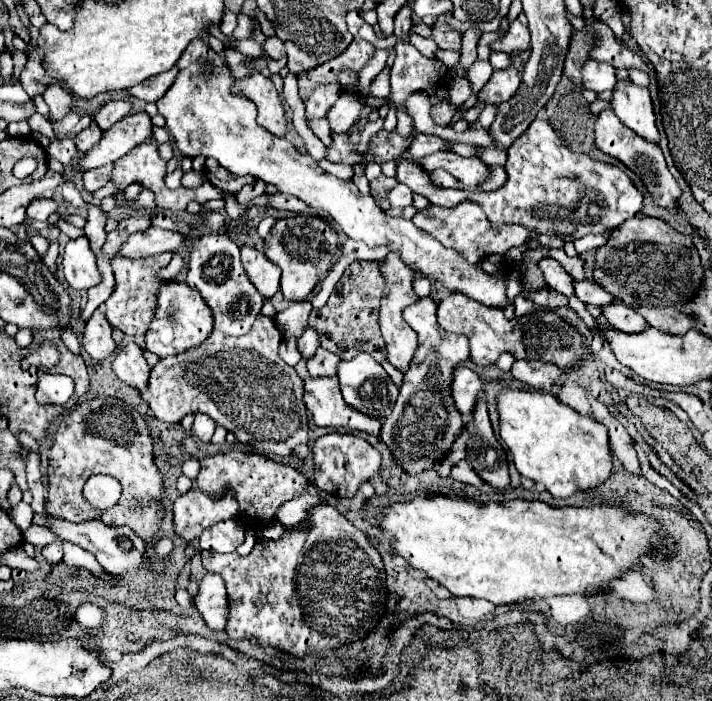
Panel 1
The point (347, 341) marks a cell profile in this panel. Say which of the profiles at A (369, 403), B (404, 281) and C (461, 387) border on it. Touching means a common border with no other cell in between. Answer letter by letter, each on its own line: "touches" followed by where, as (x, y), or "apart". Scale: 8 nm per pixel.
A: touches (365, 352)
B: touches (379, 309)
C: apart

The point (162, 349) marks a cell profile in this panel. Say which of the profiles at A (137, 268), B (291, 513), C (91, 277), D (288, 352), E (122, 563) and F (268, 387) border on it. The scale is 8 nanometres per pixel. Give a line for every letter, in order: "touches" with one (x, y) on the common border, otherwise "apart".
A: touches (154, 309)
B: apart
C: apart
D: apart
E: apart
F: touches (188, 349)

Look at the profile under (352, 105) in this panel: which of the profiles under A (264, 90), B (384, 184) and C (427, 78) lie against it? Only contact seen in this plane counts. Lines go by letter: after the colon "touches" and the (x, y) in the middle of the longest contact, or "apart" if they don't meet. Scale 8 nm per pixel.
A: apart
B: apart
C: apart

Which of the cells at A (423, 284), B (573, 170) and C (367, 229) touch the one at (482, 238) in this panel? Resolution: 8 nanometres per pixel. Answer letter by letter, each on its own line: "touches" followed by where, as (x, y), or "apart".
A: apart
B: touches (485, 214)
C: touches (443, 243)

